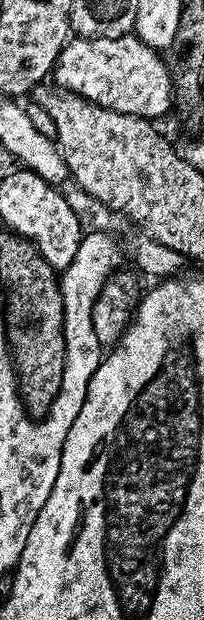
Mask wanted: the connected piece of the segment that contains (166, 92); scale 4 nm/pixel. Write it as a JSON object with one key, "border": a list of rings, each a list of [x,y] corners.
{"border":[[[132,33],[117,37],[70,37],[57,57],[51,75],[52,81],[60,89],[70,90],[97,106],[114,110],[120,114],[130,114],[150,120],[158,120],[165,113],[173,110],[173,75],[170,74],[166,59],[158,51],[141,42]]]}

